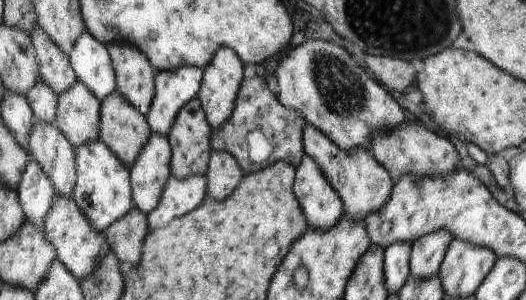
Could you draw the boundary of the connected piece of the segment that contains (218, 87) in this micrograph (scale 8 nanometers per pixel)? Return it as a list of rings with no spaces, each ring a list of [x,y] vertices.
[[[220,48],[216,60],[212,60],[212,64],[203,69],[198,96],[203,101],[203,108],[212,128],[218,128],[227,122],[242,78],[244,66],[232,48]]]

